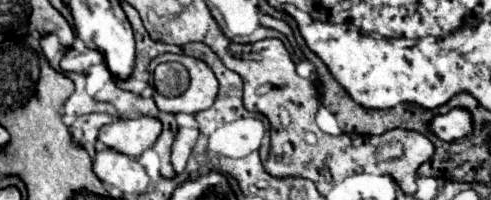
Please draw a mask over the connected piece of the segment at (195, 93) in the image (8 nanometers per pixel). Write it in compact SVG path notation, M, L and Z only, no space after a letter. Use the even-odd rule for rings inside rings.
M166 54L166 56L152 60L152 64L160 64L160 62L180 62L190 72L190 86L184 94L176 96L176 98L166 98L166 96L154 92L152 98L160 112L196 114L196 112L208 110L214 104L214 98L218 94L218 80L216 80L214 72L202 60L190 58L184 54Z

